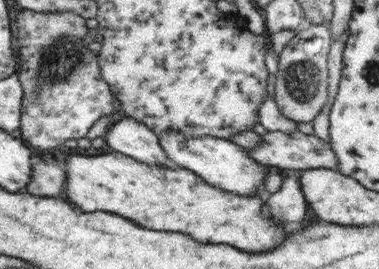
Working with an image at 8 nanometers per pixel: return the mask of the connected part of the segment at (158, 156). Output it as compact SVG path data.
M120 114L105 138L113 151L132 156L145 164L178 166L161 144L159 134L132 116Z

